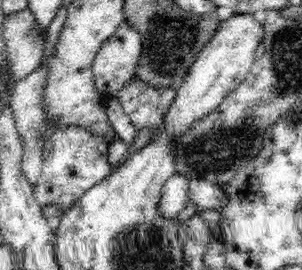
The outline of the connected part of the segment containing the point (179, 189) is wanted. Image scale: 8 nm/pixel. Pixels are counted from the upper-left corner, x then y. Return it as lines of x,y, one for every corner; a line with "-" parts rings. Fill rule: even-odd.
176,173
162,188
159,209
166,218
176,218
189,202
190,181
188,175

